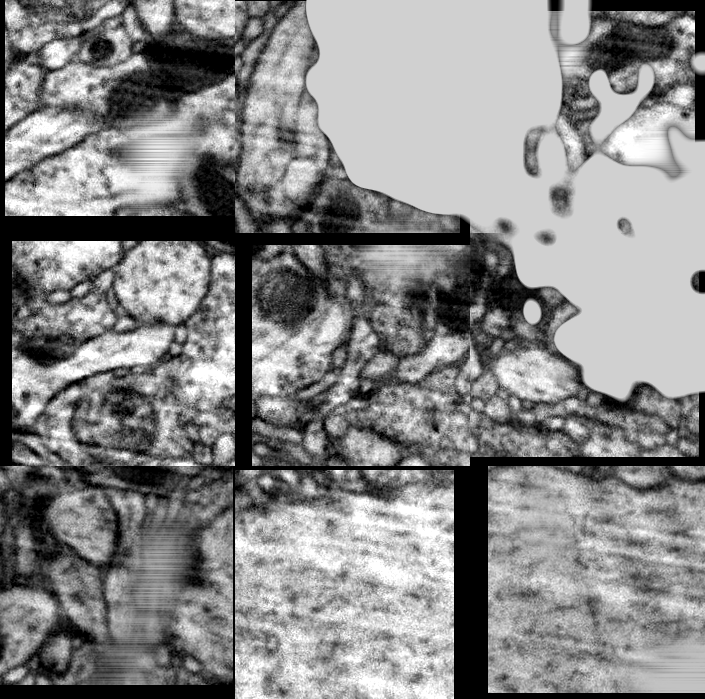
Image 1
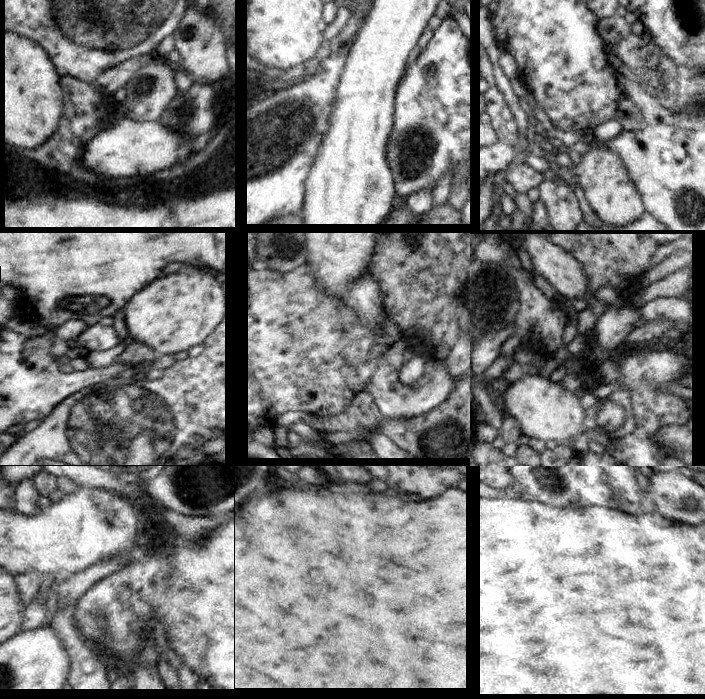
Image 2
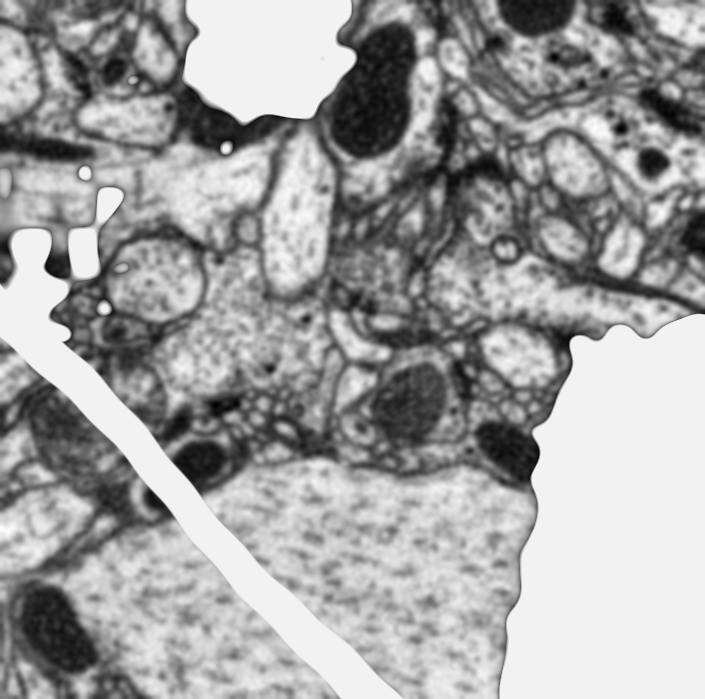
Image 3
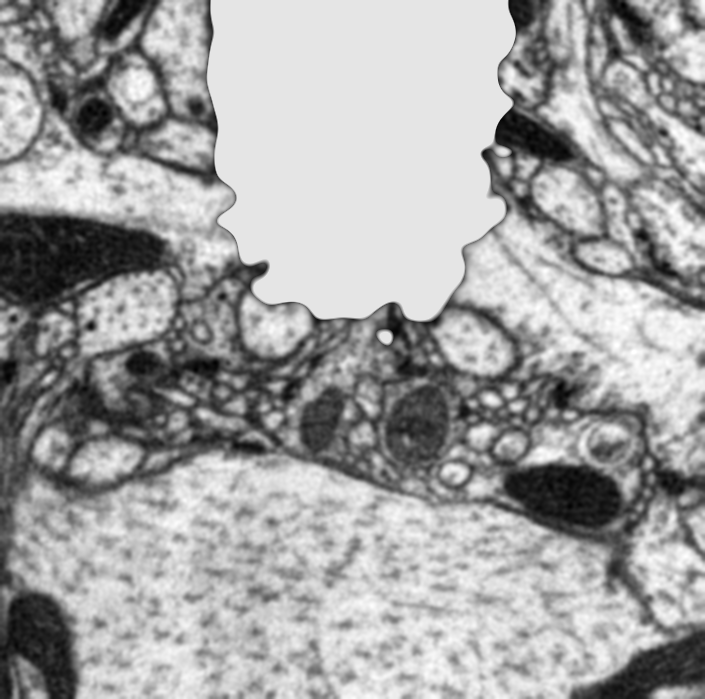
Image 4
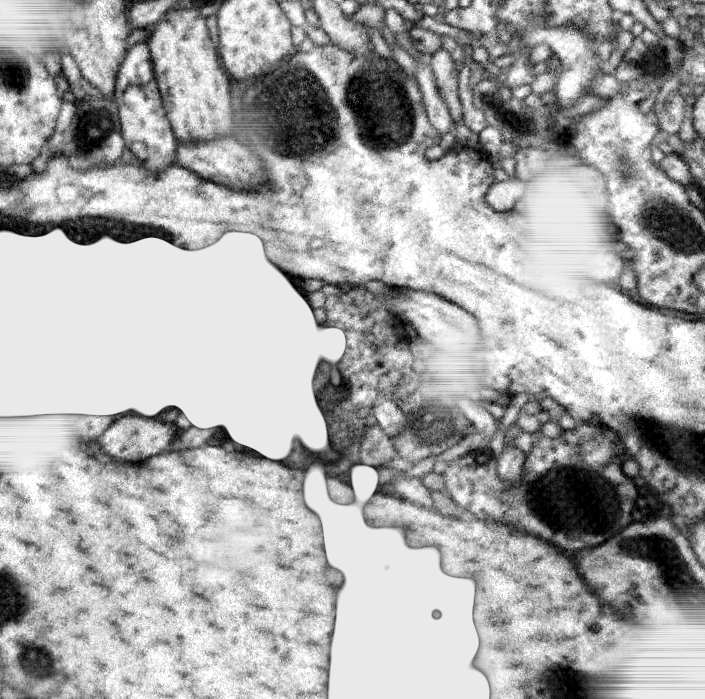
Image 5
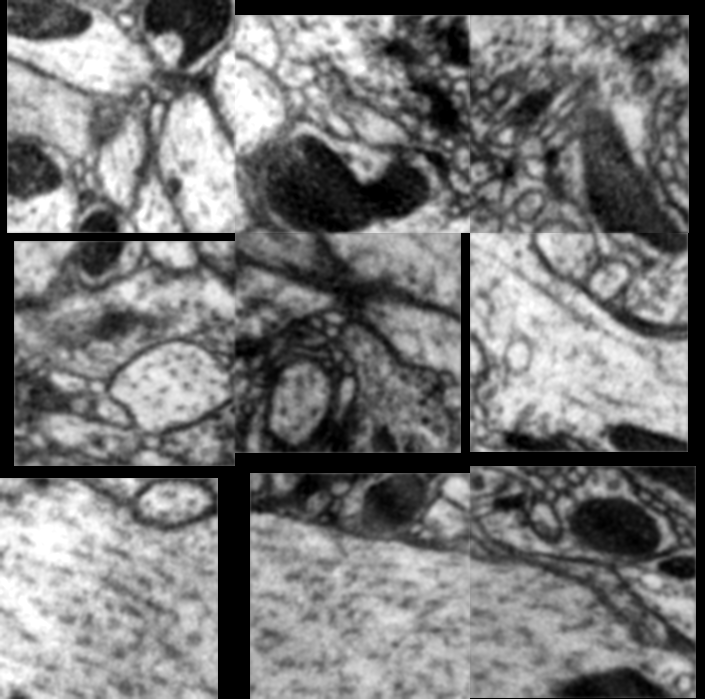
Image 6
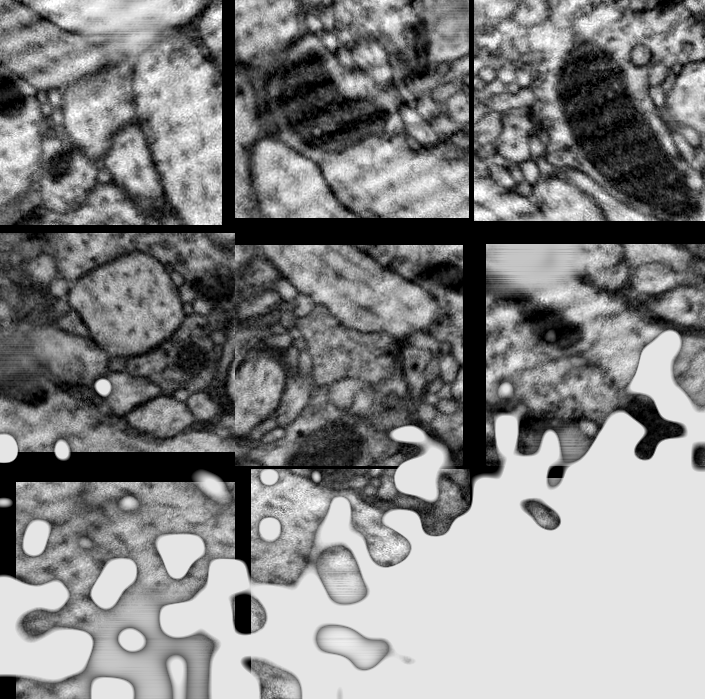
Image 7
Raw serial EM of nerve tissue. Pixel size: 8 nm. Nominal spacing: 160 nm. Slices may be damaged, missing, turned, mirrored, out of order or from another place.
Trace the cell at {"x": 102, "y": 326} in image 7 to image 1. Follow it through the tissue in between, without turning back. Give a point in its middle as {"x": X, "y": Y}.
{"x": 162, "y": 281}

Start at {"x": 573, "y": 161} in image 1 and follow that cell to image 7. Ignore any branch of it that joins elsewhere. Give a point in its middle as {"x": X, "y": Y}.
{"x": 593, "y": 251}

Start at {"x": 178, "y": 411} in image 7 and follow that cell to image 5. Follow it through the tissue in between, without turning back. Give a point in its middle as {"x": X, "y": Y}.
{"x": 133, "y": 439}

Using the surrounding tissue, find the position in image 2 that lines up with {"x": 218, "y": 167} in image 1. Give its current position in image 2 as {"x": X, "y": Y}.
{"x": 267, "y": 198}

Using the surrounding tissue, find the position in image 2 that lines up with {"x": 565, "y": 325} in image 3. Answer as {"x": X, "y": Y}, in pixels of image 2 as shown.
{"x": 574, "y": 365}

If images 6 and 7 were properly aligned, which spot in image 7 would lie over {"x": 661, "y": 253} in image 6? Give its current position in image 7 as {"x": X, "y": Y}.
{"x": 696, "y": 258}

